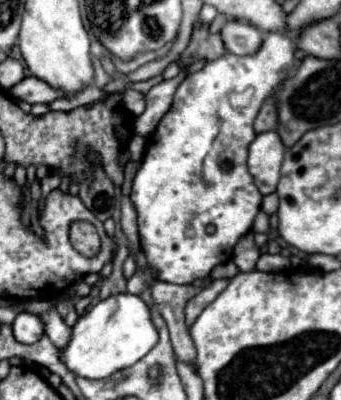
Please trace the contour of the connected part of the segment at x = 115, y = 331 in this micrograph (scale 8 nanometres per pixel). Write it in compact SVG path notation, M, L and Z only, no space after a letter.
M115 294L101 300L97 306L87 310L73 326L73 338L65 350L61 350L61 360L73 374L83 378L99 380L107 378L119 368L127 368L141 360L159 342L159 332L151 318L151 308L137 294Z

